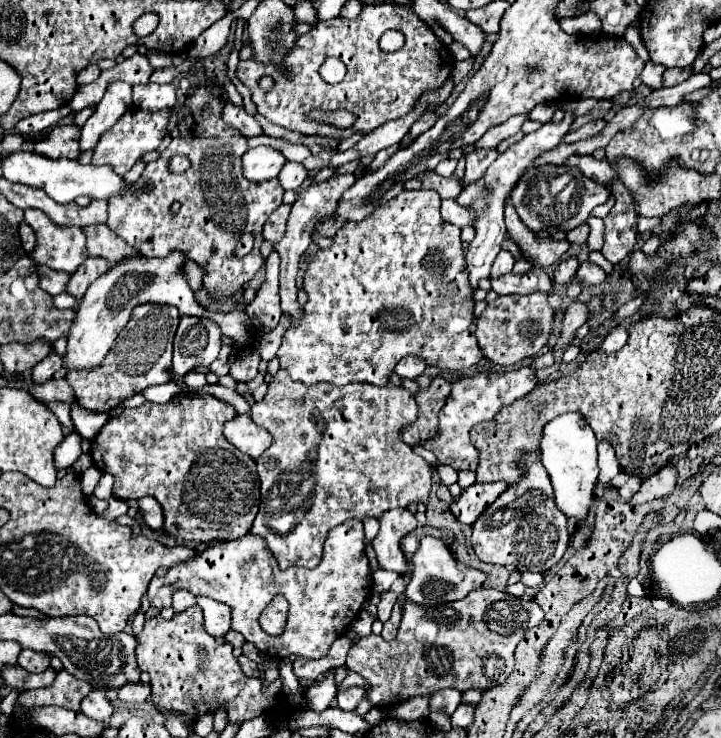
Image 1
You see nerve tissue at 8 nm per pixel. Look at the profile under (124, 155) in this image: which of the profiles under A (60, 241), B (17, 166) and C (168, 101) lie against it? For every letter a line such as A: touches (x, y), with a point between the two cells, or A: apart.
A: apart
B: touches (110, 167)
C: touches (150, 112)

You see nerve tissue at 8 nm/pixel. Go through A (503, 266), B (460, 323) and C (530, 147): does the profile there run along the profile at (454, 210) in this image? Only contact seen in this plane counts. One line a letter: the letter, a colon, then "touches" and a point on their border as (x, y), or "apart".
A: apart
B: touches (446, 220)
C: touches (467, 208)

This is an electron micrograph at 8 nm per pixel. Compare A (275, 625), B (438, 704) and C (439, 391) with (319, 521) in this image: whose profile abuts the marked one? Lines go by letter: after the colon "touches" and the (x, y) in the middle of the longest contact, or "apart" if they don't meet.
A: apart
B: apart
C: touches (409, 423)

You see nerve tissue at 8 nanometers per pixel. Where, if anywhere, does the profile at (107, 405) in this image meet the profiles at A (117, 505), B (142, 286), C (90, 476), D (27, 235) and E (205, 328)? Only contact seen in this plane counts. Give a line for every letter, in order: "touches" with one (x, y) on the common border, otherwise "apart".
A: apart
B: touches (123, 327)
C: apart
D: apart
E: touches (172, 348)

